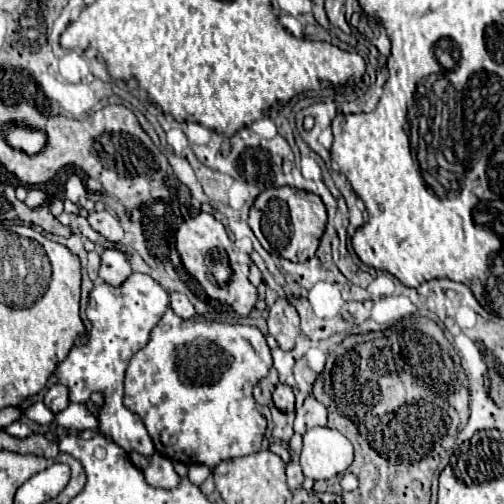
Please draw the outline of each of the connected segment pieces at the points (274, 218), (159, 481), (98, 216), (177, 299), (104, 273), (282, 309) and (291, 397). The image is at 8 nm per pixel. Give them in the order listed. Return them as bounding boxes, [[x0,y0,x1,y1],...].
[[248,186,326,262],[144,454,180,490],[88,210,124,242],[170,292,196,318],[98,248,132,284],[268,300,300,350],[272,383,295,414]]

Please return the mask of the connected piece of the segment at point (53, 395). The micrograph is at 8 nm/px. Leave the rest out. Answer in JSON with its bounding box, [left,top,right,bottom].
[44,384,70,412]

